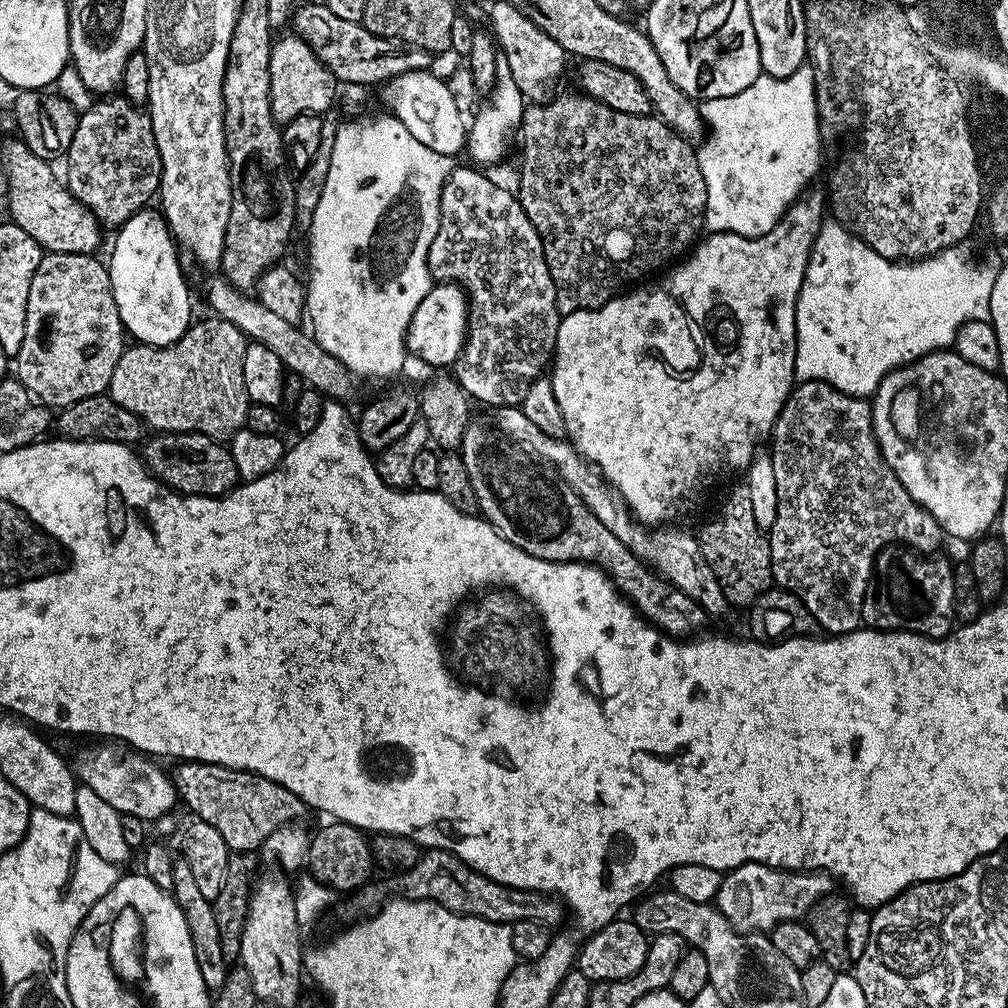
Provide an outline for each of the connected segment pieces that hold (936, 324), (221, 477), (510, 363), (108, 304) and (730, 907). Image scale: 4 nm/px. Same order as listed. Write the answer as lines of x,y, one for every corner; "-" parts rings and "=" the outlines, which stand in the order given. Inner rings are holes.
834,218
825,219
824,225
818,230
818,238
814,238
814,246
808,255
806,274
802,282
800,297
796,303
796,380
821,380
851,396
871,397
888,372
901,368
918,360
927,352
939,352
947,349
956,339
956,332
963,324
971,320
988,320
990,314
990,290
994,290
994,282
998,271
997,261
988,260
984,265
975,264
967,247
948,248
938,256
929,256
926,260
915,262
897,262
882,258
866,242
862,242
852,233
846,231
=
165,432
145,439
142,459
145,468
160,483
185,496
222,497
241,483
238,466
234,466
231,447
224,448
219,439
203,436
201,432
=
476,166
470,168
453,167
451,174
444,179
444,189
440,192
440,217
438,218
438,234
434,234
434,242
430,242
428,251
428,273
433,281
441,284
459,284
467,296
468,324
467,336
460,352
459,359
454,365
454,377
457,383
464,388
473,401
481,400
484,404
492,404
493,409
511,408
523,405
526,398
526,390
549,367
556,350
556,331
561,322
561,314
556,308
556,287
550,278
550,270
546,266
546,258
542,250
542,242
538,238
538,232
526,218
526,210
522,210
517,193
507,192
500,184
495,184
488,176
483,176
481,169
=
49,252
41,255
38,270
34,270
34,278
30,282
30,294
26,298
26,338
22,338
22,350
18,350
18,354
14,358
14,376
32,397
52,410
69,408
74,402
82,402
82,398
107,393
110,374
114,374
114,366
118,366
118,358
125,349
123,346
123,334
126,329
122,318
118,314
118,306
114,302
114,290
110,282
110,274
105,261
103,259
101,261
95,260
96,258
95,255
87,252
79,252
78,254
=
743,864
723,873
720,881
720,889
716,895
714,904
722,915
728,919
730,926
739,932
763,932
771,933
778,922
787,920
804,920
813,906
833,891
833,877
826,872
790,872
782,868
771,868
765,864

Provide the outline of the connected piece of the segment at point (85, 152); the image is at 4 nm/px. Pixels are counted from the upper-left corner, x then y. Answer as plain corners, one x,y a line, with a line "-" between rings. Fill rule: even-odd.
120,94
97,99
88,112
79,113
74,130
74,142
70,142
66,163
67,188
72,191
73,198
82,202
82,206
86,206
95,214
105,229
119,229
120,225
125,224
135,212
141,211
147,205
144,203
151,196
153,199
160,190
162,158
158,154
158,142
154,138
152,120
143,107
131,104

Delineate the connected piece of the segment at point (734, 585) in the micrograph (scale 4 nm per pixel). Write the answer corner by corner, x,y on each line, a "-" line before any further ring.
740,486
725,498
720,508
720,520
706,521
704,529
698,532
698,539
702,554
706,554
706,562
710,562
714,578
718,578
729,604
751,606
757,596
773,587
772,551
767,535
762,534
758,522
754,522
747,487

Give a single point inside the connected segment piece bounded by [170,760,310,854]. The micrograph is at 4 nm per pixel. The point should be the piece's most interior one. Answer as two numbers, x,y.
245,808

